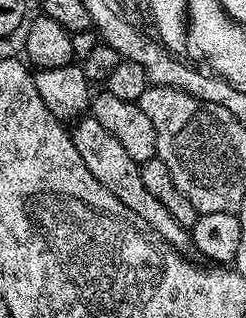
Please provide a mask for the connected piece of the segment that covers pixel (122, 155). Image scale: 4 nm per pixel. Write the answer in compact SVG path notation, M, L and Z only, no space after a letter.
M83 115L73 122L69 134L76 151L80 151L80 159L84 159L84 167L88 167L92 175L96 175L100 187L108 187L108 191L112 191L112 195L116 195L116 199L120 199L124 207L129 207L135 215L140 215L140 219L144 219L144 223L148 223L148 227L152 227L152 231L156 231L160 239L164 239L174 249L186 251L186 248L191 248L191 230L176 223L176 219L172 219L172 214L164 208L164 203L160 203L160 199L153 197L152 191L144 187L144 179L140 179L141 164L134 161L128 151L124 151L121 143L100 124L100 119Z

